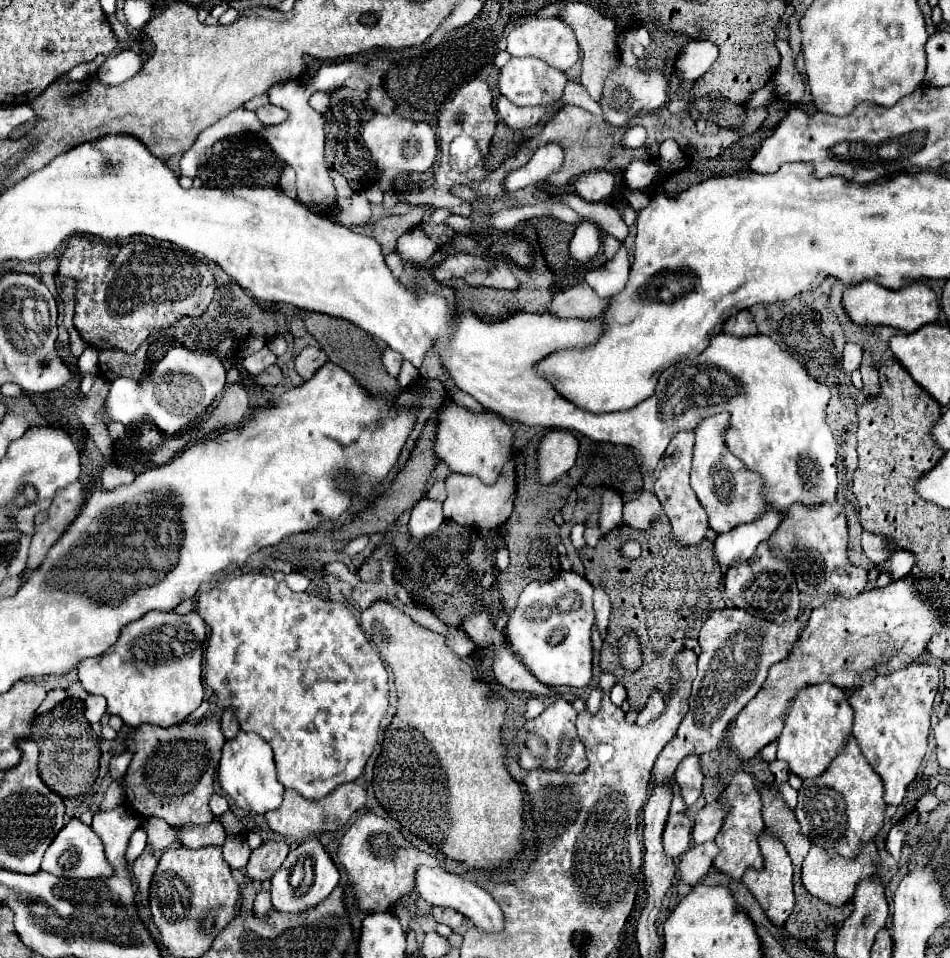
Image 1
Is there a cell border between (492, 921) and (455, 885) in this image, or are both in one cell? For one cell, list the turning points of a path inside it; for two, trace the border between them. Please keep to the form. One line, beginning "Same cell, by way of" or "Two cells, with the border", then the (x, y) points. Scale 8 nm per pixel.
Same cell, by way of (494, 921), (489, 905)

